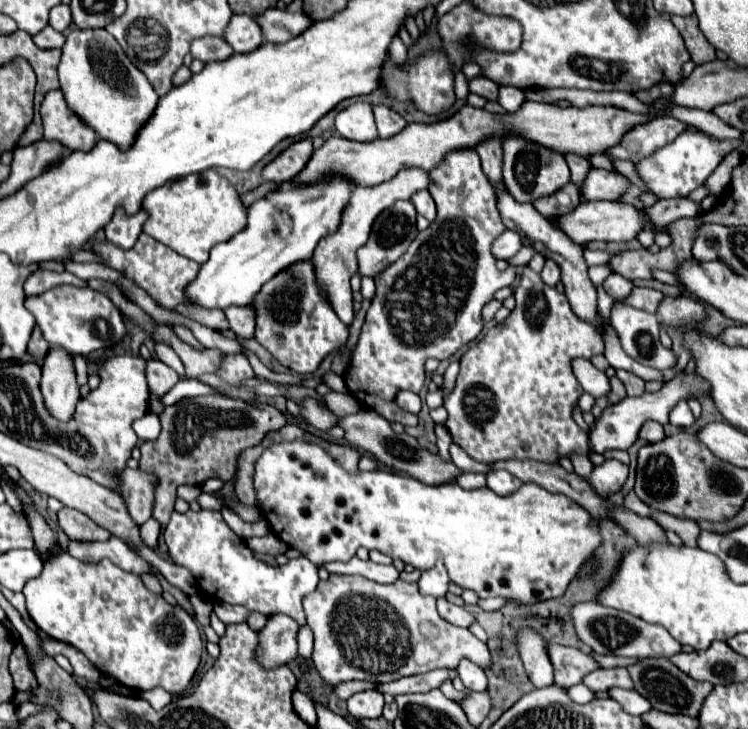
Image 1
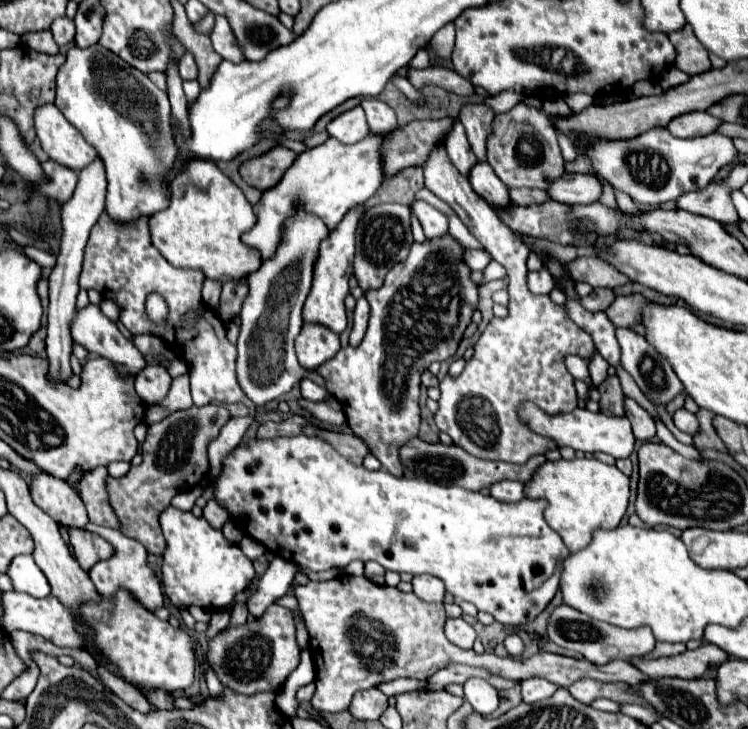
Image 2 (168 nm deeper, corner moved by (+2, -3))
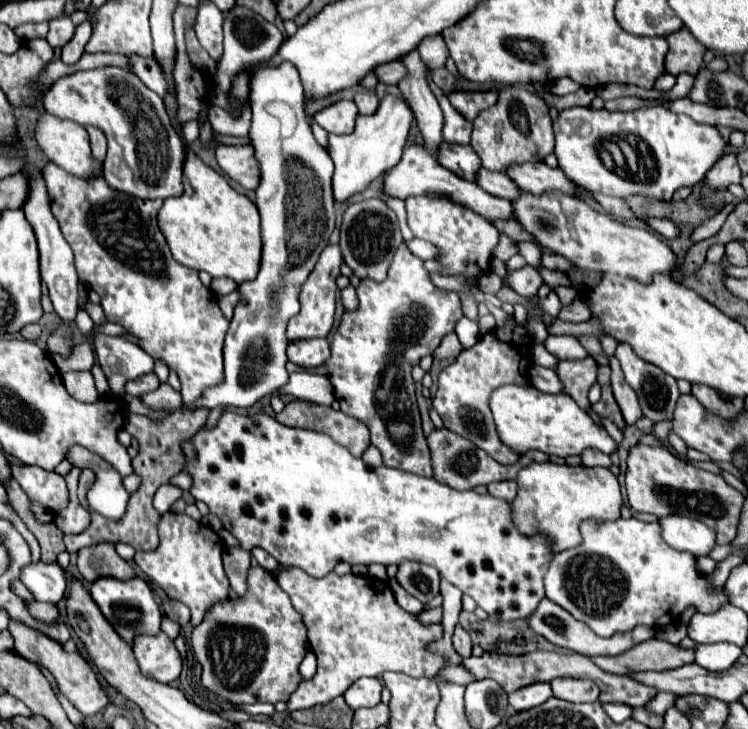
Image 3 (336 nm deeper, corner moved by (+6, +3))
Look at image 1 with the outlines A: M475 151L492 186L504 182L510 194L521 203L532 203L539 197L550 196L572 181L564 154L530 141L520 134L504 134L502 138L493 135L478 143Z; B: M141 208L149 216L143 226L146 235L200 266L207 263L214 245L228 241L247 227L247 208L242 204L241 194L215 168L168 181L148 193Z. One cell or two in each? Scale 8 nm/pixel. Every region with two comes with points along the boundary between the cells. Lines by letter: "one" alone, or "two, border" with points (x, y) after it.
A: two, border (500, 138), (502, 150), (500, 172), (503, 181)
B: one

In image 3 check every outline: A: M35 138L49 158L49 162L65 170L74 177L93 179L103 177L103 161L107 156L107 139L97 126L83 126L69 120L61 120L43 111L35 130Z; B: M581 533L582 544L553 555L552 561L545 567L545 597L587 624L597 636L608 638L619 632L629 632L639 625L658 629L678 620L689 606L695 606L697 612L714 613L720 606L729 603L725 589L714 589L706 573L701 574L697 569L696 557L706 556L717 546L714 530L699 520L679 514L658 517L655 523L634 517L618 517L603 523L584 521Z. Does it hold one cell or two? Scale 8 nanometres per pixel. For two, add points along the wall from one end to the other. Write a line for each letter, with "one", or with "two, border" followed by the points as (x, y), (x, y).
A: two, border (86, 127), (92, 155), (102, 161)
B: two, border (657, 522), (661, 537), (671, 547), (688, 551), (695, 557)

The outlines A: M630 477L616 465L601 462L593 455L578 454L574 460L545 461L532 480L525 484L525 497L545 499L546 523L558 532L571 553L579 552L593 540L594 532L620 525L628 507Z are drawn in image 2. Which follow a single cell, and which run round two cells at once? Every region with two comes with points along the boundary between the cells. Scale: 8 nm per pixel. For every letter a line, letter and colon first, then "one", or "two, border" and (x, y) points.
A: one

